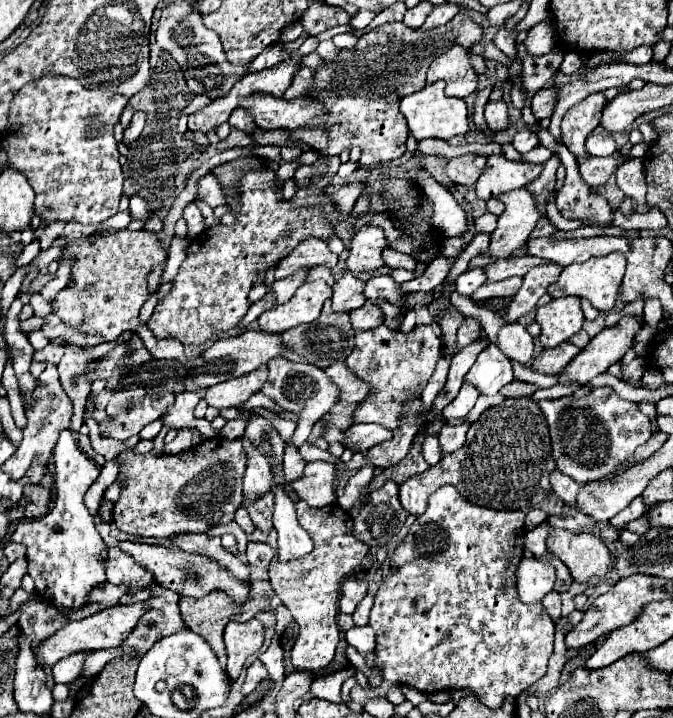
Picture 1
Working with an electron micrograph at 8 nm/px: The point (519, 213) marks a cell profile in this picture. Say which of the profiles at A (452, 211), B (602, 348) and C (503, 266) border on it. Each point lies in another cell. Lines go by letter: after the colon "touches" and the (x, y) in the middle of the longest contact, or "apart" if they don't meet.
A: apart
B: apart
C: touches (496, 260)

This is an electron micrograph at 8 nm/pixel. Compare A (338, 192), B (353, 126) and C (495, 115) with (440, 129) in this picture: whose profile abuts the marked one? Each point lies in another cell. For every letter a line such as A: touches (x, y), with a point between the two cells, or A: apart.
A: apart
B: touches (400, 110)
C: apart

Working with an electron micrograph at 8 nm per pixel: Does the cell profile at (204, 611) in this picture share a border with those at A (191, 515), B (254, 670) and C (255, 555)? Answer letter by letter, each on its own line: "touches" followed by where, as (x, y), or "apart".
A: apart
B: apart
C: apart

